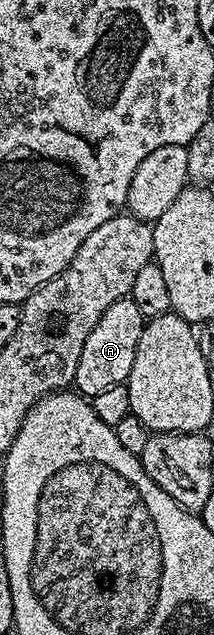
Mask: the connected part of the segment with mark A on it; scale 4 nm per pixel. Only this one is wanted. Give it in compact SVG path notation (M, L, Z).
M130 297L114 301L114 305L98 317L98 325L90 329L90 337L86 337L86 345L82 345L82 357L78 357L74 387L79 394L91 397L110 389L110 385L127 383L130 369L134 369L134 353L138 353L138 340L145 322L144 314Z

